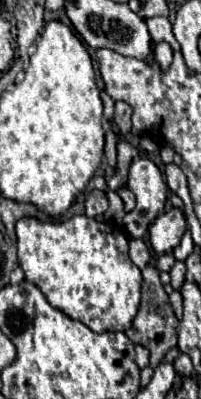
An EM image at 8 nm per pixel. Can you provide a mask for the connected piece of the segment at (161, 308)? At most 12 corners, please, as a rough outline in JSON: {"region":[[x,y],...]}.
{"region":[[158,269],[142,271],[142,301],[126,335],[156,367],[176,345],[178,319]]}

